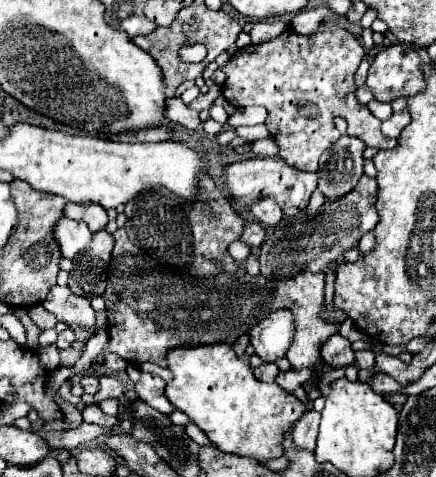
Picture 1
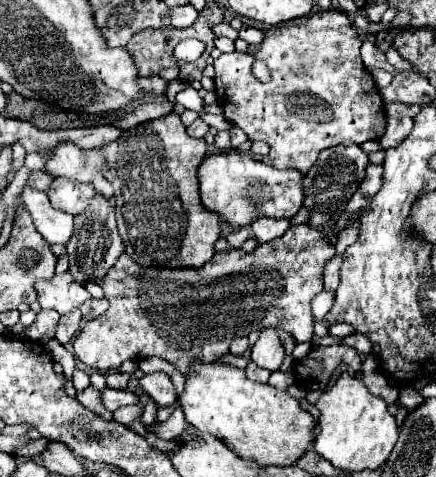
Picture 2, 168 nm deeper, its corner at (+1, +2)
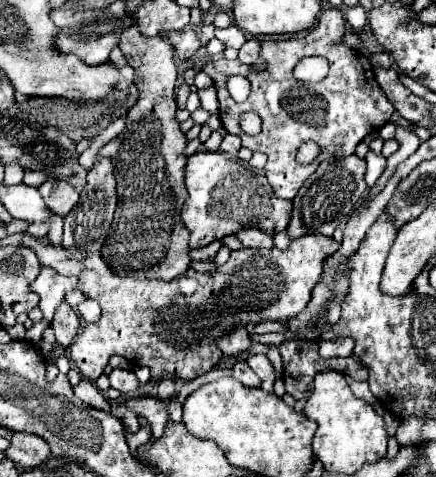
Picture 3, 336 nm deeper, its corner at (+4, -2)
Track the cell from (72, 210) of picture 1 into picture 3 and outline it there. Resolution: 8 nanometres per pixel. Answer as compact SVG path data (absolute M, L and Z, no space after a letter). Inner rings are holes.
M57 179L45 181L39 187L39 193L45 199L47 207L59 217L65 217L79 201L79 191L71 183L61 181L61 179L59 181Z

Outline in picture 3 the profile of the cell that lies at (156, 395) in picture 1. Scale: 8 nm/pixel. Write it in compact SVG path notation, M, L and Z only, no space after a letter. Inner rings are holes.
M161 379L161 381L157 383L157 397L159 397L161 401L169 403L171 397L175 397L175 393L177 393L177 387L175 387L175 381L173 381L173 379Z

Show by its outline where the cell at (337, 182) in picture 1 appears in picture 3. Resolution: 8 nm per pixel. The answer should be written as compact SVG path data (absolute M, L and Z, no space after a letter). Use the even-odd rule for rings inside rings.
M357 155L333 159L329 163L323 161L293 199L293 215L287 227L289 237L297 239L309 233L331 237L333 231L347 221L347 217L355 211L357 203L363 199L367 191L363 175L365 175L365 161L359 159Z

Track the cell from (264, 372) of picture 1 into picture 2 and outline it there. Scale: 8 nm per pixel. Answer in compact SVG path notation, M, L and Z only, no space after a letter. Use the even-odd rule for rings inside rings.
M252 361L246 365L244 373L246 373L246 377L248 377L248 379L252 379L252 381L258 381L258 383L268 383L268 377L270 377L270 373L268 373L266 369L260 369L260 367L256 367L256 363L252 363Z

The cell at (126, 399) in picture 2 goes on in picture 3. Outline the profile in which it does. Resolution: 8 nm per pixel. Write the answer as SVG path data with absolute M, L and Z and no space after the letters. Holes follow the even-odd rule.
M129 397L123 407L137 413L137 417L147 419L151 423L151 439L159 439L167 425L167 405L157 397Z

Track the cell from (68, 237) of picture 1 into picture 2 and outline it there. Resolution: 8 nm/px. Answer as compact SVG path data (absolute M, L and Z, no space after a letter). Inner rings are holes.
M24 187L22 191L22 205L28 209L28 213L32 215L32 221L38 229L38 233L52 245L52 243L60 243L66 245L68 239L72 237L72 229L74 229L74 219L72 215L64 213L64 211L56 211L50 201L48 195L44 191L32 189L32 187Z

